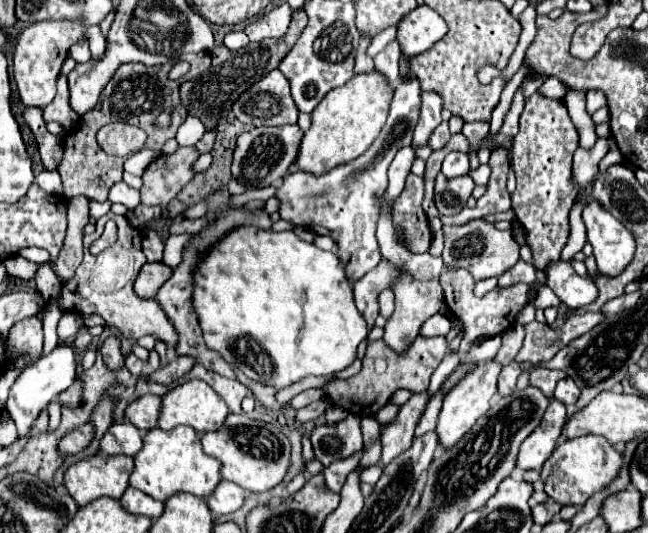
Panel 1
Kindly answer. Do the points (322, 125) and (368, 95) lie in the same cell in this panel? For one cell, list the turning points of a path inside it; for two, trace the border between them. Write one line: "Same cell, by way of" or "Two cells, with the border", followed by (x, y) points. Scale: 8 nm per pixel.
Same cell, by way of (348, 114)

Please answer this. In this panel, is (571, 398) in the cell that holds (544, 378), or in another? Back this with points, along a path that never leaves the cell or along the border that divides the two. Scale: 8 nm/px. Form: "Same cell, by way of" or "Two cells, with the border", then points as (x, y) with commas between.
Two cells, with the border (554, 398), (554, 392), (556, 386), (558, 385), (558, 381), (566, 380), (568, 376)

